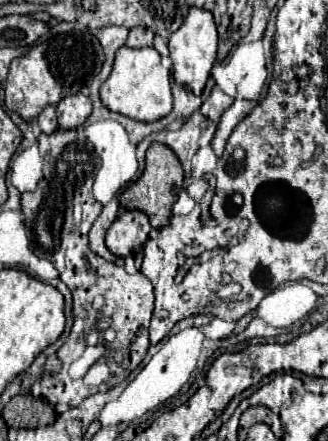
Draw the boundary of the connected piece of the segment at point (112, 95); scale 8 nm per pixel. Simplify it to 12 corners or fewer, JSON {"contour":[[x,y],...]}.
{"contour":[[119,48],[101,86],[107,110],[139,122],[171,112],[155,48]]}

